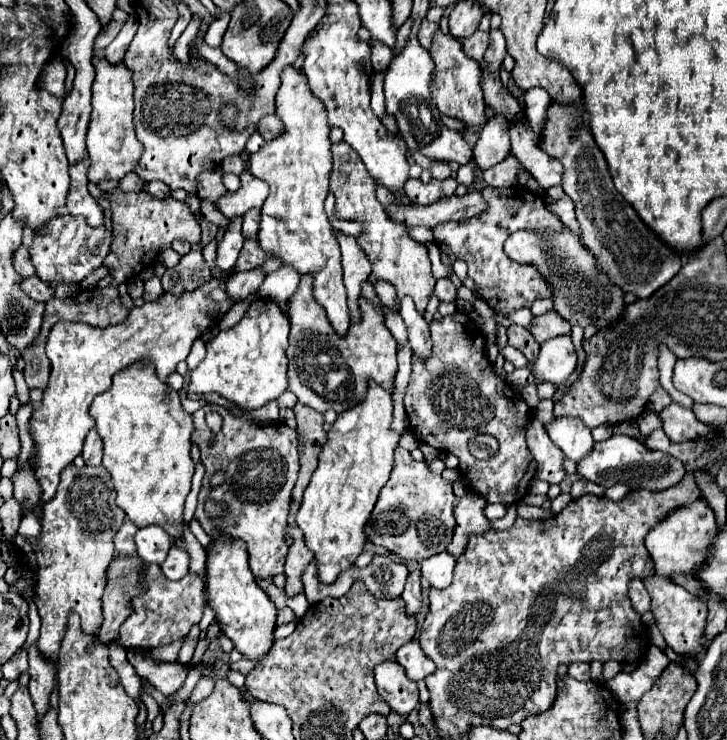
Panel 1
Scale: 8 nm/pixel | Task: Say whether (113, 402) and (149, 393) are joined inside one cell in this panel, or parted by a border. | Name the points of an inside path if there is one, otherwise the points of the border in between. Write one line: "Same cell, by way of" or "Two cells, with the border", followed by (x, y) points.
Same cell, by way of (132, 389)

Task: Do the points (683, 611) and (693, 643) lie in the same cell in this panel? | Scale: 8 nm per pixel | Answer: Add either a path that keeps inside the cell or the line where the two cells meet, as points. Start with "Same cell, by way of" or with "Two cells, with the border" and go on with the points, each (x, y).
Same cell, by way of (686, 625)

